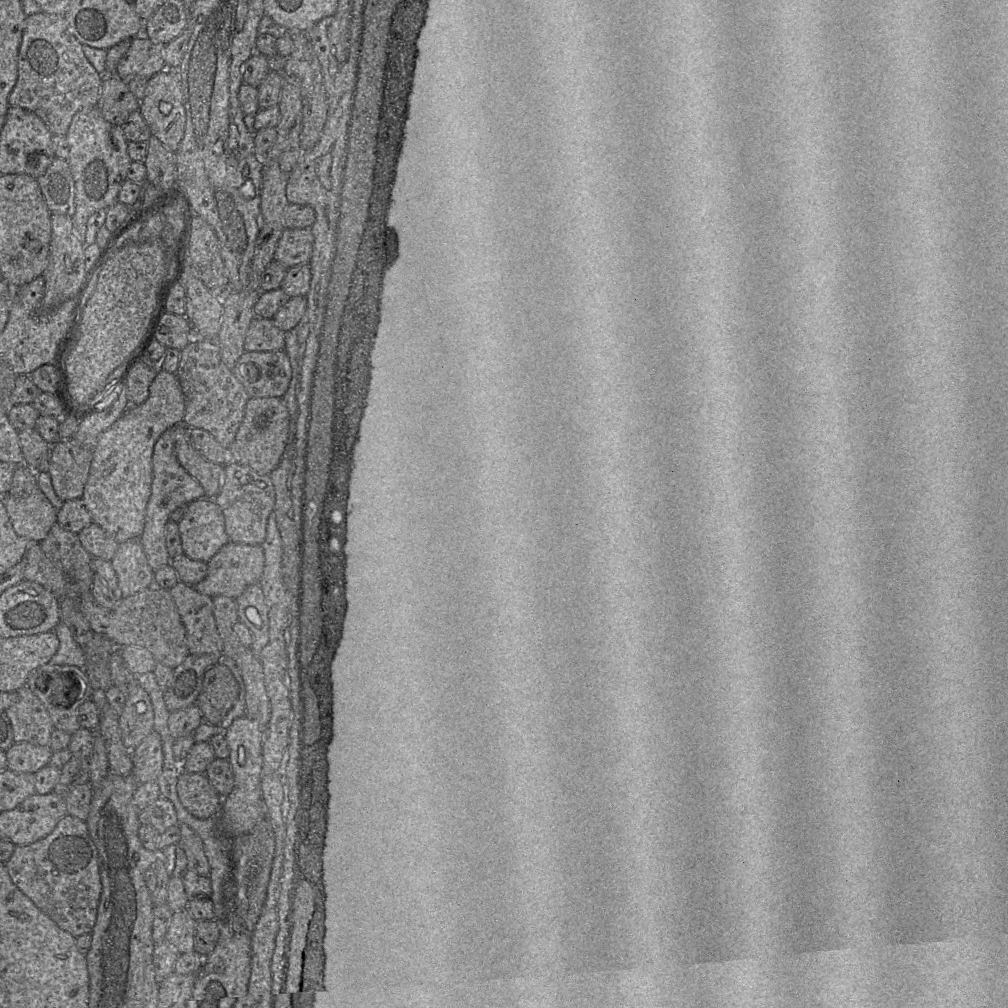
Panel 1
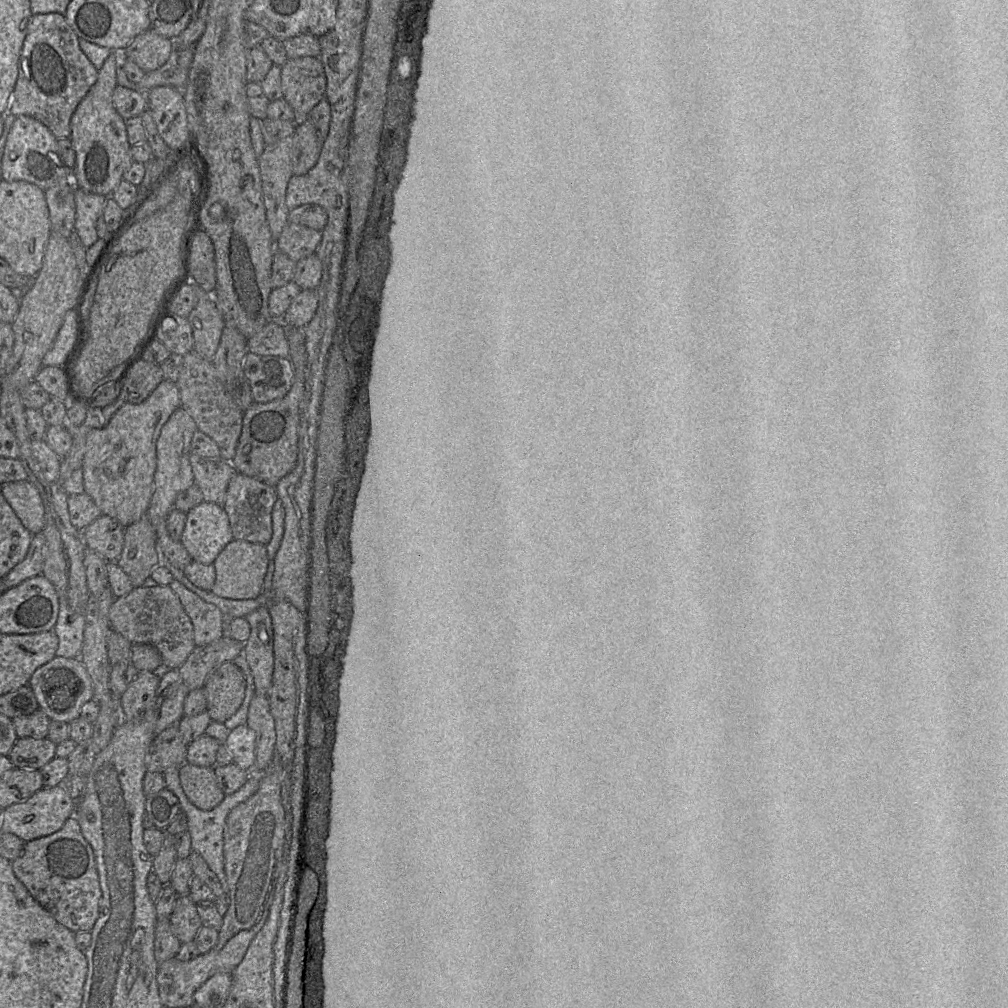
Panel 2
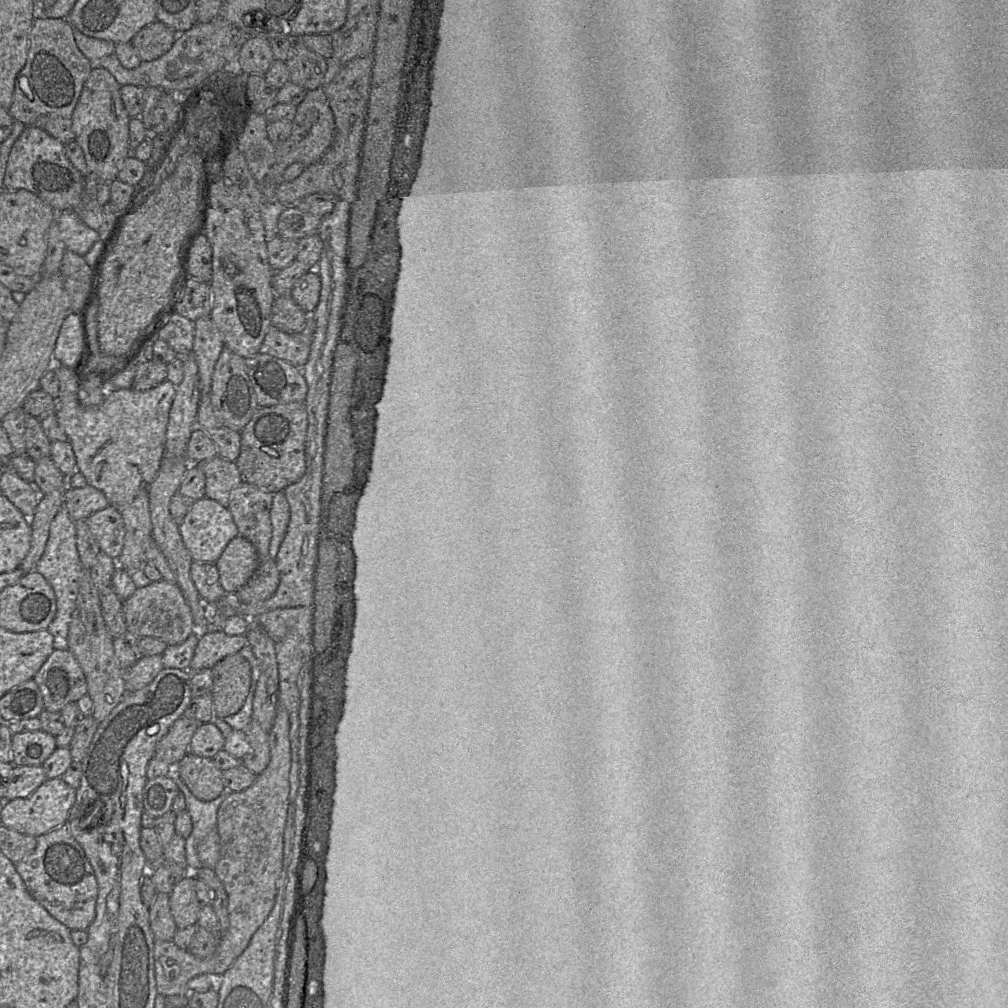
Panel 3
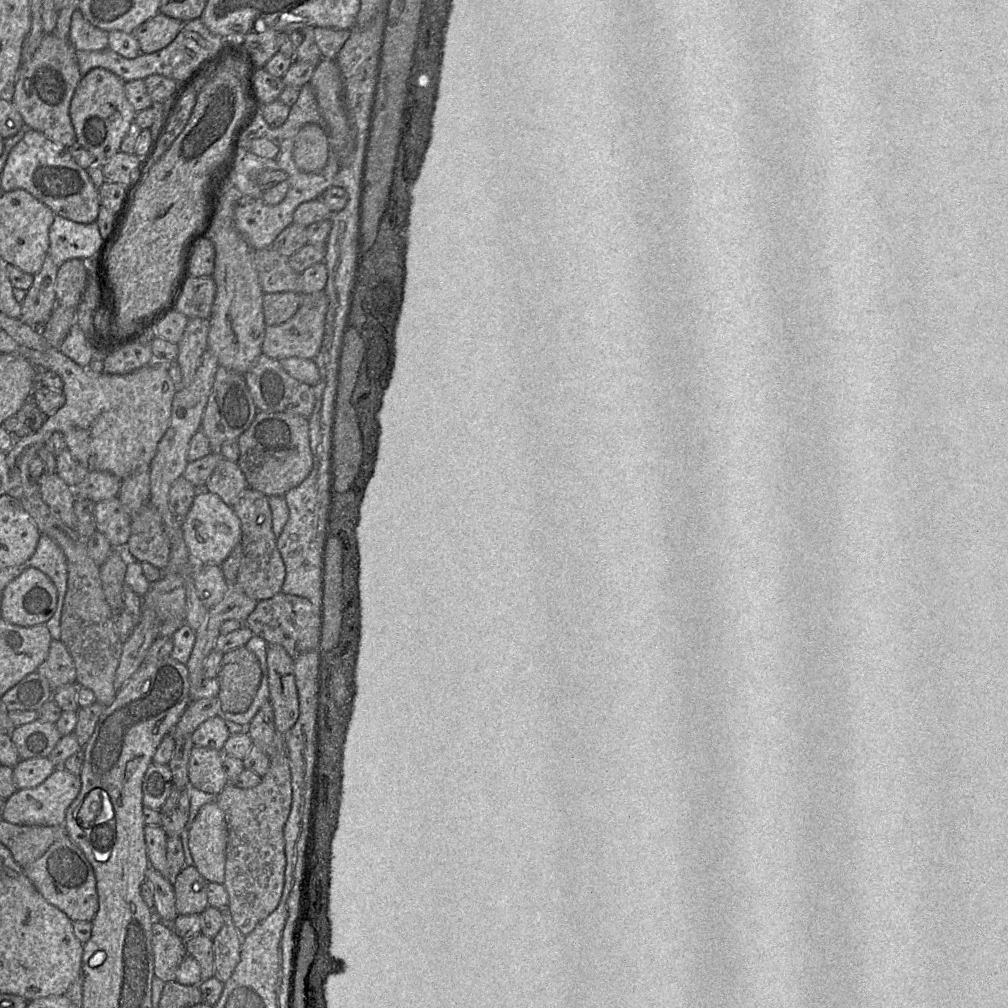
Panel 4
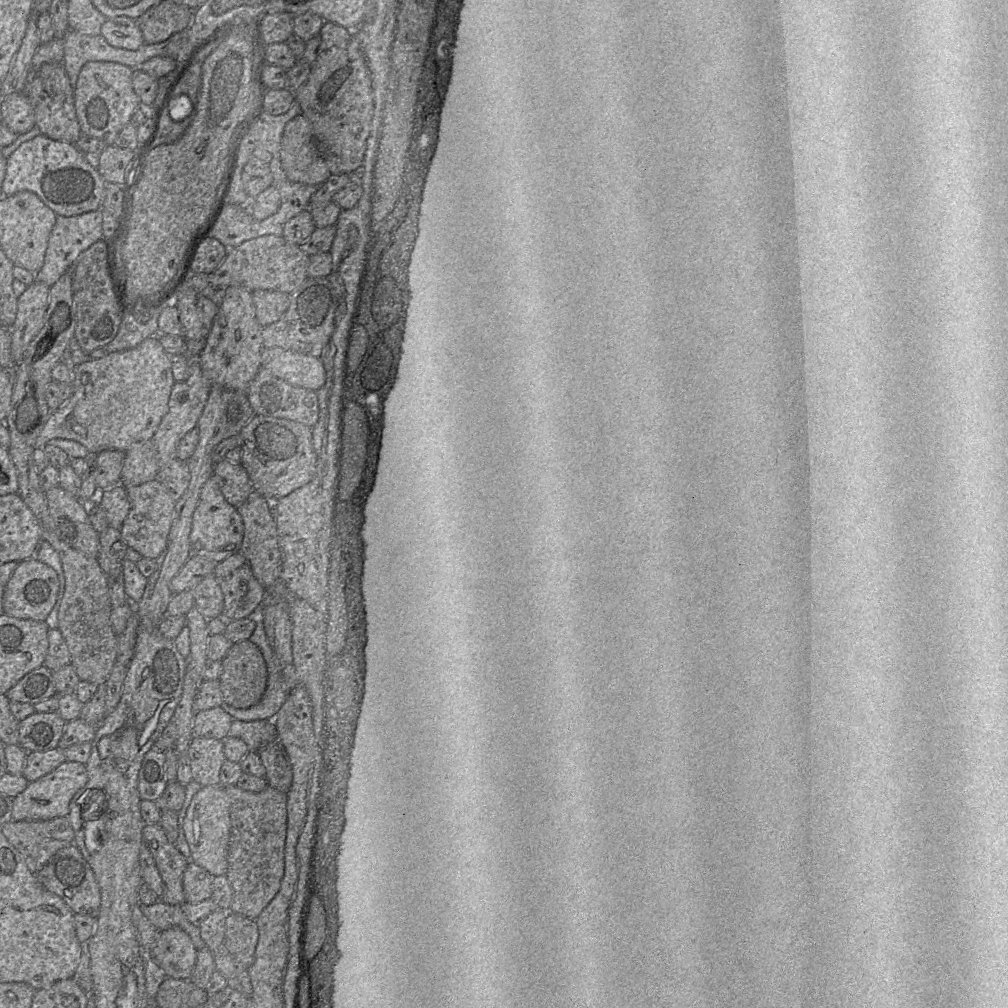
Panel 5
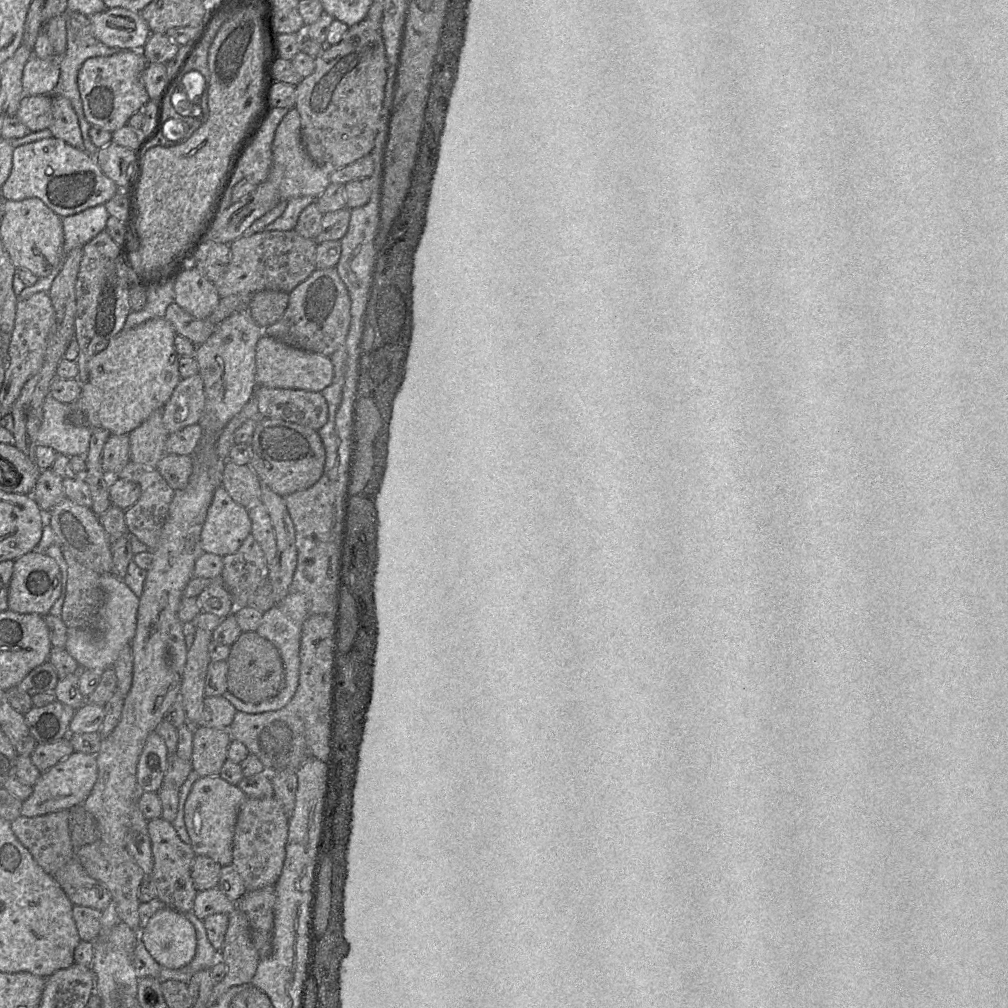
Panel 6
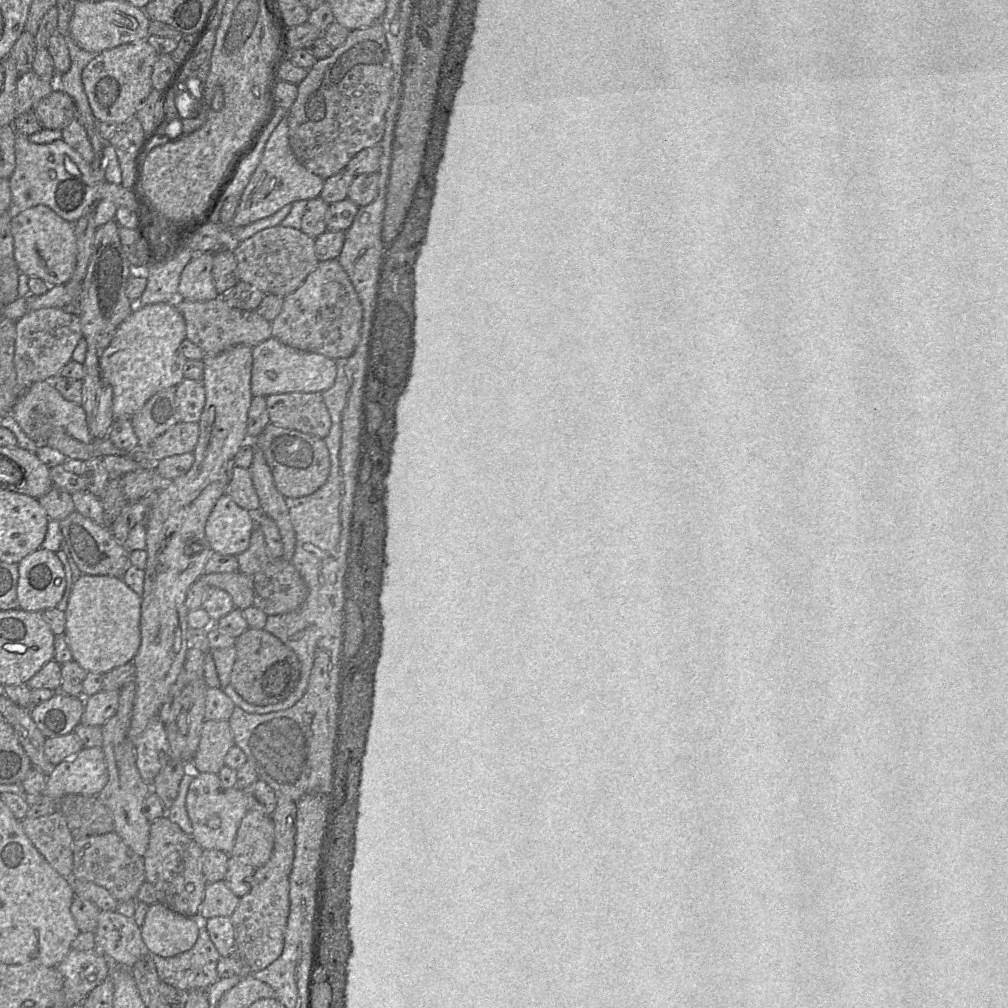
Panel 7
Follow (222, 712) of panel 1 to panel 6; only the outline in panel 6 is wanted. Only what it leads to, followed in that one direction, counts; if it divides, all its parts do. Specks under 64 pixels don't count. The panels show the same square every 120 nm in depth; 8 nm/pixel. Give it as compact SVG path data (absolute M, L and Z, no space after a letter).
M243 632L230 646L227 691L245 703L258 704L276 696L284 685L284 668L277 648L257 632Z

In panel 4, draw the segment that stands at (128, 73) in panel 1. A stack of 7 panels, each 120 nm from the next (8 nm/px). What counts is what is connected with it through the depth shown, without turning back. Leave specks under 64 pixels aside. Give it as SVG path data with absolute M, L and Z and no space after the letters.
M158 13L142 23L133 32L141 53L150 54L167 47L180 32L183 22Z

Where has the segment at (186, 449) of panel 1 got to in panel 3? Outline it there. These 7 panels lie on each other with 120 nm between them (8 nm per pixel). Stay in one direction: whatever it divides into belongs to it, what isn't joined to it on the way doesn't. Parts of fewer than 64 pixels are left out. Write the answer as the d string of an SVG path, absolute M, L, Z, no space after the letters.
M216 455L212 459L195 464L205 474L205 496L228 507L231 491L244 481L235 461L229 461Z

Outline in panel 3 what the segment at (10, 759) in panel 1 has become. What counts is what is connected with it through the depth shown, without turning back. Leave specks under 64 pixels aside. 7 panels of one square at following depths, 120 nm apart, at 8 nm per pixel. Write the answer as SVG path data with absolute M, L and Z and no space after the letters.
M43 730L15 733L12 763L14 766L42 766L56 748L56 737Z

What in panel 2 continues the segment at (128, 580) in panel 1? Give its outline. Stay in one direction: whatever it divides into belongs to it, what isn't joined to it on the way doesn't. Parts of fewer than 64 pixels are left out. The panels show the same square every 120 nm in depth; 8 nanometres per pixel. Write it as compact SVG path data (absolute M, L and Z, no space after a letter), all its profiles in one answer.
M146 515L125 527L123 549L116 563L128 575L134 587L142 586L161 562L162 557L157 547L155 529Z

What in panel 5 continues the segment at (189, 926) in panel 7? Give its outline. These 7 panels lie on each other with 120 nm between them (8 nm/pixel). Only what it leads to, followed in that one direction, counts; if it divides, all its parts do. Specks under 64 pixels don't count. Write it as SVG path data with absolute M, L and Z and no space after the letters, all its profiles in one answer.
M178 927L159 933L149 951L144 951L162 970L166 977L189 980L193 972L197 950L189 935Z

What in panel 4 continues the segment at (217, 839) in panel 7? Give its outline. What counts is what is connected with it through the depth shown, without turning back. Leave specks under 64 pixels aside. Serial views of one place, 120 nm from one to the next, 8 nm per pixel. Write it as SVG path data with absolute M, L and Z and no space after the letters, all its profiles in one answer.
M217 802L205 804L188 834L195 868L207 882L223 884L226 862L226 823Z

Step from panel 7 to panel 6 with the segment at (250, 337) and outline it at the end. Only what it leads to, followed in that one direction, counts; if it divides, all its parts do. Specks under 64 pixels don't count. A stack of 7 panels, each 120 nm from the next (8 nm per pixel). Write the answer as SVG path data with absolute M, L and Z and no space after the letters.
M175 302L167 307L164 318L172 324L176 334L189 339L196 346L204 343L217 326L208 318L196 319Z

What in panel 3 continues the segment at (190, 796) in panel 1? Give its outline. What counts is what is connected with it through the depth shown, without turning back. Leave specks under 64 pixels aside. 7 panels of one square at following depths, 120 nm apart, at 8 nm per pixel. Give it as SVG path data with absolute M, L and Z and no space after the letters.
M188 752L175 766L175 772L201 801L212 801L226 792L223 771L216 766L213 759Z

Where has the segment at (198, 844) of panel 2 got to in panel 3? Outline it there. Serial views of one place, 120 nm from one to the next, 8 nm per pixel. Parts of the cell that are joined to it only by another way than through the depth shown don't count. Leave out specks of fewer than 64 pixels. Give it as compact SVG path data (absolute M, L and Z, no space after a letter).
M175 771L172 773L175 774L175 781L179 791L185 797L186 810L192 820L191 834L185 839L185 858L188 870L193 872L203 867L198 858L197 846L209 832L217 829L218 809L226 795L233 791L226 791L212 801L201 801L191 793Z

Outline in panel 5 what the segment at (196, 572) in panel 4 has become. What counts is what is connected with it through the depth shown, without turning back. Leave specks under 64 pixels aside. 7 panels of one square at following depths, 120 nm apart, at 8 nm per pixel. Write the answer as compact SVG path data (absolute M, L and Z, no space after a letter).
M214 573L205 576L192 589L195 605L206 618L214 618L223 614L224 596Z

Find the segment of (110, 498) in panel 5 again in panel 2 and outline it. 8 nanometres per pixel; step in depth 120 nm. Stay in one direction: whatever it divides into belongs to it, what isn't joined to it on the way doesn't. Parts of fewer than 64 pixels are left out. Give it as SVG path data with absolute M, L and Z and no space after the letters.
M101 514L81 531L81 537L87 550L116 562L123 549L124 529L115 519Z

